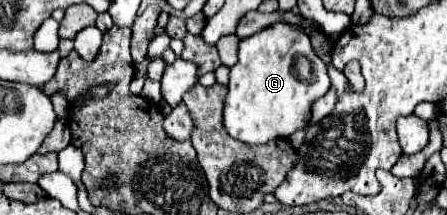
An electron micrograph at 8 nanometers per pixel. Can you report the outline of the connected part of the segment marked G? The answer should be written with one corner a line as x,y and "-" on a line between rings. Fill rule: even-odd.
276,22
244,40
240,40
238,50
238,62
230,70
230,82
228,82
228,96
224,106
224,126
232,134
232,138
238,138
248,144
266,144
274,138
288,138
298,128
304,128
310,120
310,108
312,104
322,98
332,88
328,66
320,60
320,56
314,52
310,44
310,36
286,22
-
296,71
306,71
306,78
299,79

